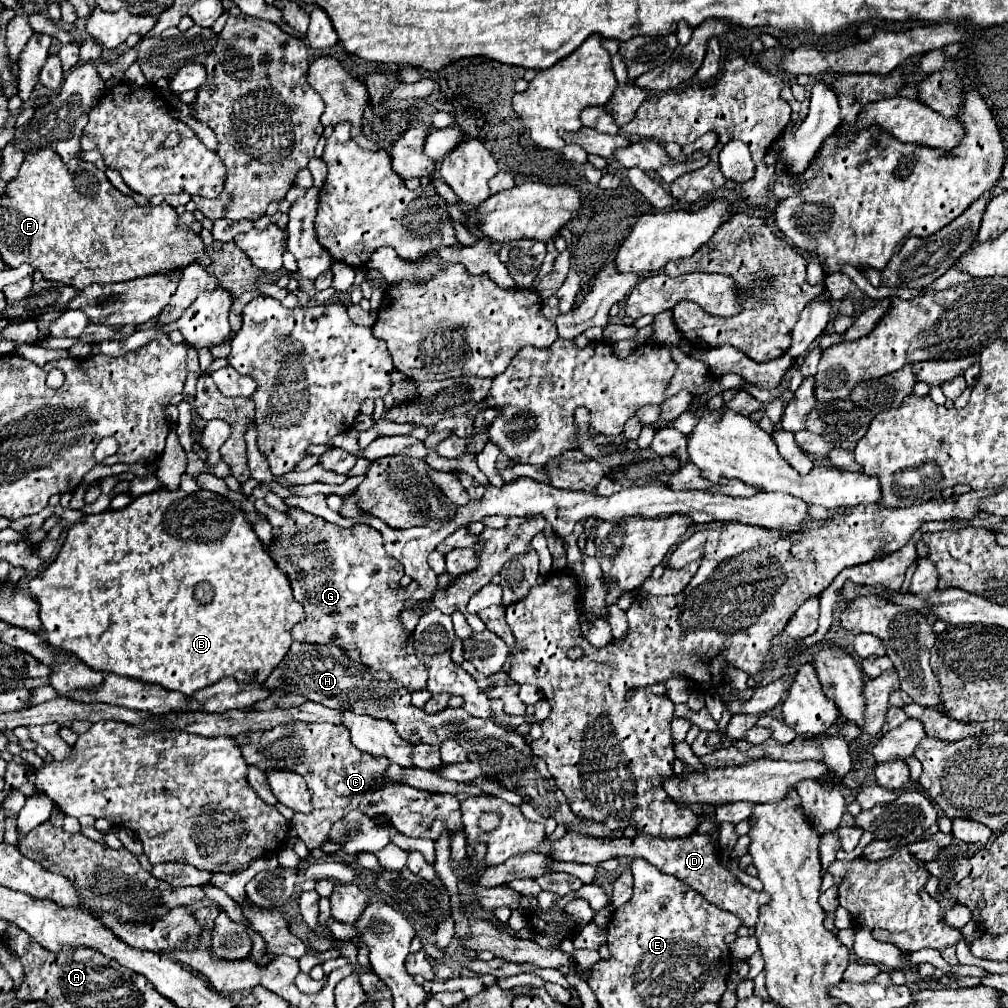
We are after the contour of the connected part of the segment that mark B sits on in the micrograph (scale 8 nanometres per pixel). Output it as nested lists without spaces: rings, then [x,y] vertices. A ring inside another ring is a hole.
[[[159,489],[159,491],[137,497],[131,505],[127,505],[121,511],[105,511],[99,515],[87,515],[85,521],[75,523],[67,531],[65,545],[61,547],[57,559],[41,575],[29,581],[29,591],[39,601],[39,607],[41,607],[39,617],[43,621],[49,645],[67,649],[69,653],[77,655],[85,665],[89,665],[93,671],[109,671],[115,675],[127,675],[133,679],[141,679],[145,683],[157,683],[163,689],[179,691],[183,695],[189,695],[201,687],[213,685],[221,677],[235,677],[237,683],[249,683],[257,675],[257,683],[265,683],[269,673],[279,665],[279,661],[287,655],[293,643],[293,637],[291,637],[293,625],[305,619],[303,605],[293,599],[287,577],[271,561],[269,551],[259,541],[257,533],[253,531],[251,523],[245,519],[243,511],[235,507],[235,503],[231,503],[229,499],[213,491],[199,491],[199,493],[187,495],[181,489],[179,491]],[[197,585],[213,585],[213,597],[209,597],[209,601],[197,601]]]

